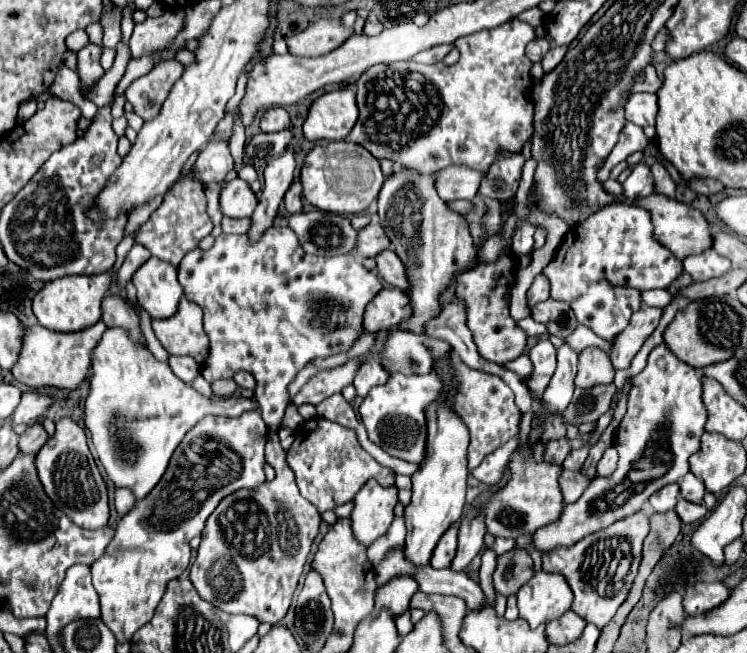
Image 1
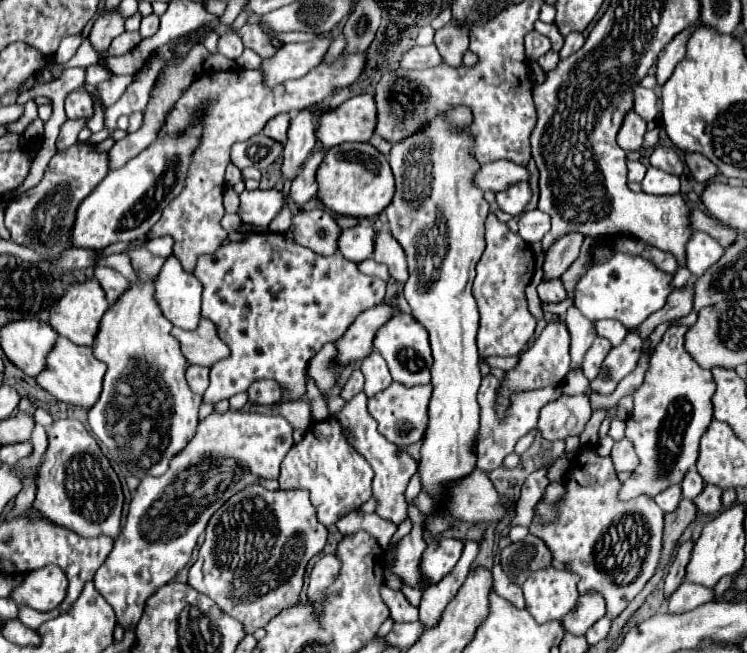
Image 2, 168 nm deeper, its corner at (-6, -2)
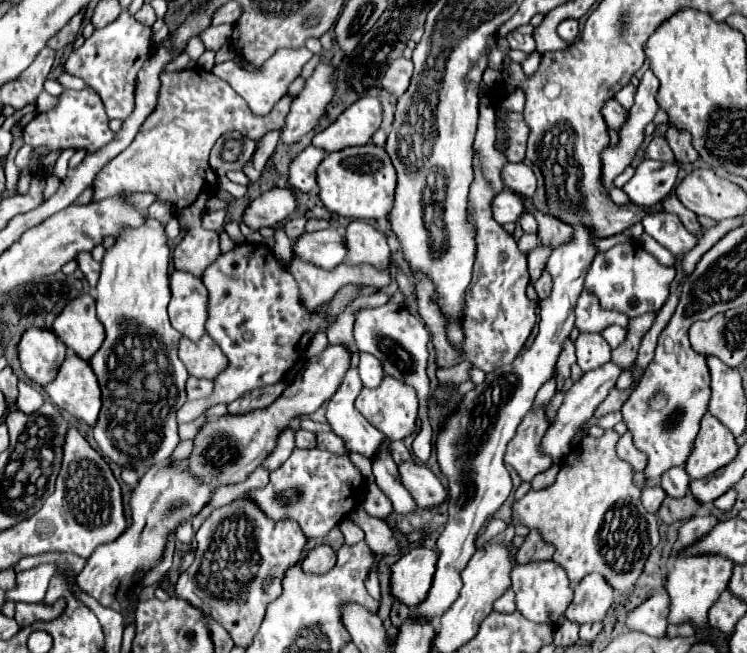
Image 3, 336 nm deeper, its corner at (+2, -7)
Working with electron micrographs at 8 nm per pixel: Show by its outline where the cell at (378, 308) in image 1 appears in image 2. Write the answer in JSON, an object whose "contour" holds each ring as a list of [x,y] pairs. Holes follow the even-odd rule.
{"contour":[[[386,302],[364,310],[356,318],[356,322],[346,330],[346,334],[336,342],[338,360],[354,362],[354,360],[366,358],[374,348],[372,340],[376,336],[376,330],[380,326],[384,326],[384,322],[388,322],[388,318],[392,318],[392,314],[396,314],[396,310],[400,310],[400,308],[394,304],[386,304]]]}

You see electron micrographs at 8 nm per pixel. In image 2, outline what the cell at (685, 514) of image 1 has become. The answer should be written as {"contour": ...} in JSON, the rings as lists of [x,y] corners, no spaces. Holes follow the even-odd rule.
{"contour":[[[708,484],[702,490],[702,494],[694,500],[696,508],[698,508],[698,514],[716,514],[716,512],[720,512],[722,510],[720,496],[722,496],[722,488]]]}

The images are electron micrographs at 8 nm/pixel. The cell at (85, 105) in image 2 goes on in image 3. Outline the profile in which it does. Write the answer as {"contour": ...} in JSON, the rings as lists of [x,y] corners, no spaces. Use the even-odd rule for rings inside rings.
{"contour":[[[84,87],[80,91],[62,91],[58,97],[58,105],[46,113],[38,113],[26,127],[24,127],[24,143],[32,145],[32,147],[46,147],[48,153],[62,153],[66,149],[74,149],[80,151],[84,149],[86,153],[94,153],[98,149],[102,149],[104,145],[108,145],[114,139],[114,133],[108,127],[108,117],[104,111],[104,103],[98,95],[96,89],[92,87]]]}

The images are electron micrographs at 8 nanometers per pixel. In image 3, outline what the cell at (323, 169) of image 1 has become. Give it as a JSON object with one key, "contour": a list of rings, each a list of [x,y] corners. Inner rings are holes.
{"contour":[[[366,143],[360,147],[348,147],[336,153],[328,153],[318,167],[320,199],[324,207],[348,219],[378,219],[392,211],[394,189],[396,189],[396,169],[388,159],[384,147]]]}

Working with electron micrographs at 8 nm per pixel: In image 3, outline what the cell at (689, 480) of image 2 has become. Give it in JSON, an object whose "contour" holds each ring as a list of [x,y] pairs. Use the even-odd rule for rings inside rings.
{"contour":[[[672,467],[670,471],[666,471],[662,475],[662,489],[670,495],[670,497],[684,497],[690,489],[690,477],[684,471],[684,467]]]}

